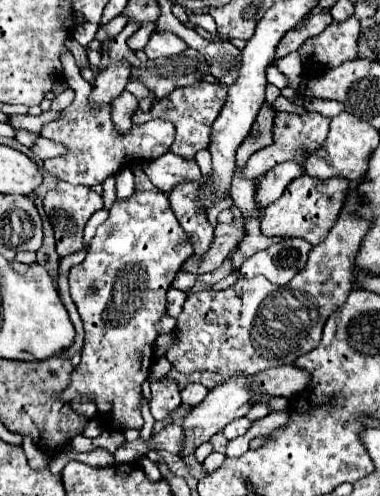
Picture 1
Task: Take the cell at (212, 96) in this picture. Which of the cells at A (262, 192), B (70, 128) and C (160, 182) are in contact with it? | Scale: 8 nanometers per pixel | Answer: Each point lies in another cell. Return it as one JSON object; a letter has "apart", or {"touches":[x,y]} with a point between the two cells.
{"A":"apart","B":{"touches":[164,119]},"C":{"touches":[181,156]}}

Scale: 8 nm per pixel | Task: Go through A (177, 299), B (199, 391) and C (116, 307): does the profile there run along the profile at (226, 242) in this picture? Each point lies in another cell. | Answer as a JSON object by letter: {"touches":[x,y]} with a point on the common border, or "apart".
{"A":"apart","B":"apart","C":{"touches":[185,261]}}

